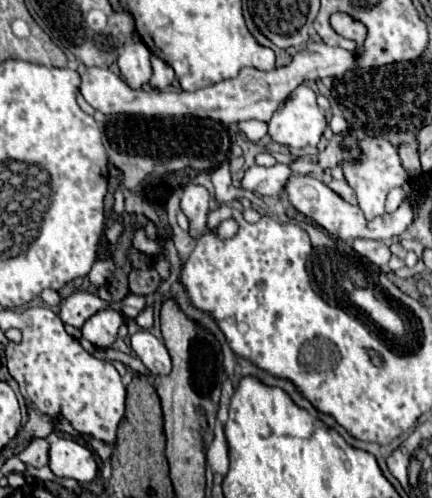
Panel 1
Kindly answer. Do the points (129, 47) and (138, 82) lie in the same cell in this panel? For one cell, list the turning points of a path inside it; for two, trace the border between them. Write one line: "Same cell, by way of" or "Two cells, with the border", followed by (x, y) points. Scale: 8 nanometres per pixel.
Same cell, by way of (132, 65)

